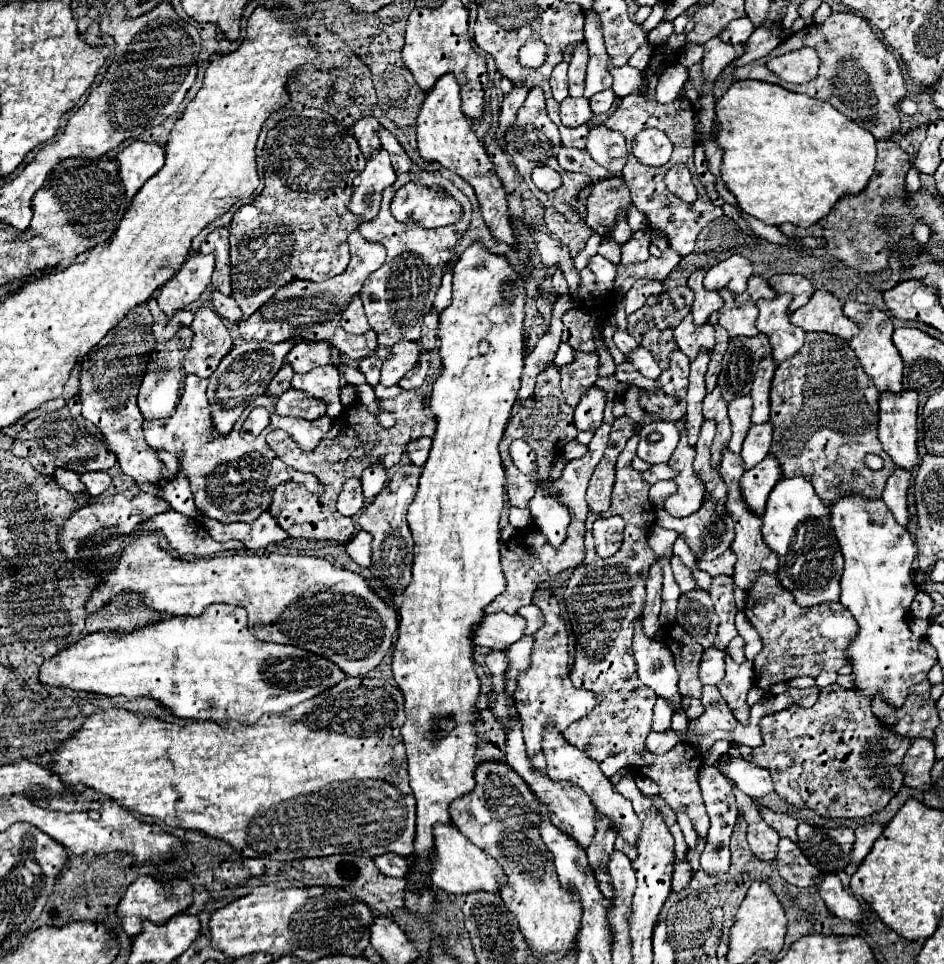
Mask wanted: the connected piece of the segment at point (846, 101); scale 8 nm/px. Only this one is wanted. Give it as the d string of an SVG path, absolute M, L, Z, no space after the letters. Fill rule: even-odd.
M833 12L823 24L811 24L799 30L797 34L791 34L783 44L779 44L770 54L772 57L783 55L801 46L811 46L819 58L821 68L815 80L809 84L789 84L775 74L767 70L769 58L759 58L755 62L749 62L741 68L735 68L733 80L761 80L761 82L773 82L779 84L791 92L803 92L813 98L829 102L833 108L841 110L847 118L867 128L877 140L889 140L893 134L899 132L901 118L899 118L899 104L903 102L907 94L907 84L901 74L901 68L895 60L895 56L887 50L887 46L879 40L879 36L871 30L865 18L857 14L843 14ZM861 104L869 104L867 116L859 112Z

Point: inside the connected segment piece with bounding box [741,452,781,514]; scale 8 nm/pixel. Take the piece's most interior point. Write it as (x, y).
(757, 483)

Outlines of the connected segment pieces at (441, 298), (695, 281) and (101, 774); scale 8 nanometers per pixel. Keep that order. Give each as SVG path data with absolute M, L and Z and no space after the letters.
M447 264L445 266L445 272L443 272L443 280L441 280L441 286L439 286L439 292L437 292L437 296L435 296L435 308L437 308L437 312L441 312L447 304L449 304L449 300L451 300L451 264Z
M699 268L695 270L691 276L689 276L689 286L693 288L695 292L695 302L693 302L693 322L695 324L703 324L707 322L707 318L719 310L723 306L723 298L719 296L719 292L713 292L713 290L705 290L703 286L703 276L705 276L707 268Z
M345 678L341 684L329 688L321 696L309 698L301 702L293 712L285 716L263 716L255 728L245 728L241 724L229 724L227 730L219 728L213 720L201 722L187 722L187 724L169 724L155 716L143 716L137 712L129 712L123 708L111 708L103 712L95 712L87 718L83 728L77 732L75 738L69 738L53 756L53 772L59 774L67 788L75 784L85 784L93 788L97 794L105 794L119 802L123 808L139 808L139 814L153 816L167 826L177 826L185 830L201 830L209 836L221 838L231 844L243 858L273 858L273 860L299 860L299 858L321 858L331 854L359 854L367 858L375 858L387 852L399 854L409 858L413 854L413 838L415 838L415 798L409 788L407 776L407 758L405 746L399 736L401 726L405 724L405 710L403 710L403 696L401 690L385 680L379 678Z

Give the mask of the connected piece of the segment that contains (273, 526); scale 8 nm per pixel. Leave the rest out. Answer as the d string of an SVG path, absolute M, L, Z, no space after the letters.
M269 512L261 514L253 524L221 524L217 520L205 518L203 526L213 536L213 540L227 542L235 538L235 540L241 540L249 550L267 548L269 544L279 544L289 538L289 534L281 530L277 522L273 522Z

